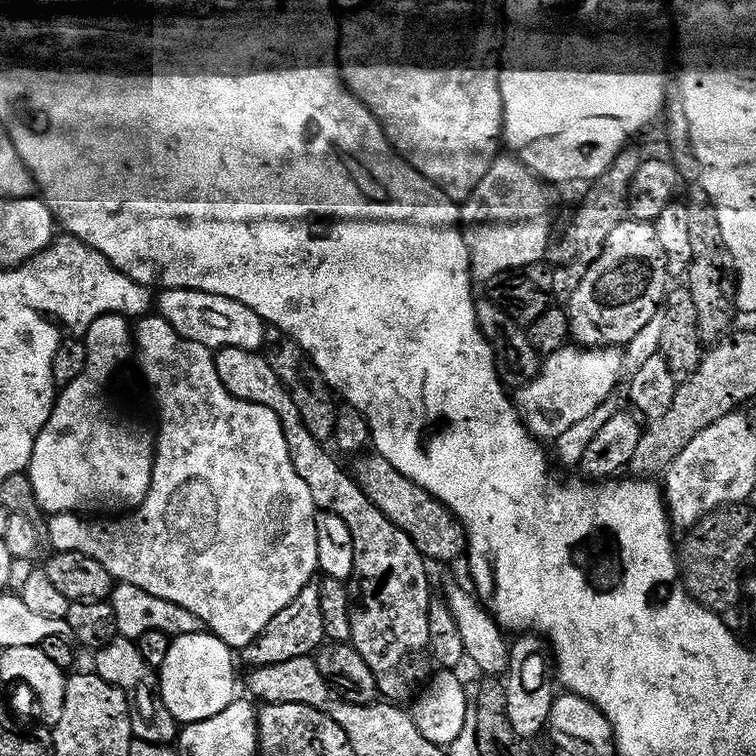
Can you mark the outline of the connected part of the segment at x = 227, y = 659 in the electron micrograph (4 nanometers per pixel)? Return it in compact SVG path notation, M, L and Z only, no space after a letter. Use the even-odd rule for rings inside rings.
M201 630L189 636L175 637L164 664L158 669L158 679L166 710L170 710L177 725L206 722L206 718L222 714L222 710L226 710L226 706L230 706L238 696L236 668L238 664L233 649L211 632Z

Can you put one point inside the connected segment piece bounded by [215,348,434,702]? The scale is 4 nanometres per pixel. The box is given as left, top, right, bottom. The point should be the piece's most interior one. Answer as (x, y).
(389, 591)

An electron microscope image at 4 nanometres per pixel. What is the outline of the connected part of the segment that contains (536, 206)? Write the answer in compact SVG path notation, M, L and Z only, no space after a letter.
M504 154L492 161L490 170L480 179L476 189L459 205L464 240L468 243L468 260L477 281L492 280L500 275L503 277L545 259L550 248L548 234L552 230L552 204L548 201L548 192L544 187L545 181L531 172L522 161Z

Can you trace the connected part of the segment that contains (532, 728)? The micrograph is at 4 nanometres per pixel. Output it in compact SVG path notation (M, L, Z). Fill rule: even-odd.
M524 634L521 635L522 638L518 639L516 642L515 640L511 643L511 646L509 647L509 668L506 673L506 690L504 690L504 697L505 697L505 704L507 706L507 717L510 720L511 728L514 730L517 737L519 737L521 740L527 740L527 738L532 738L540 733L540 735L545 731L545 728L547 727L548 720L549 720L549 714L550 710L552 709L552 704L555 700L555 693L552 692L552 680L554 684L554 676L552 673L552 664L550 661L550 650L547 646L547 643L536 634Z

